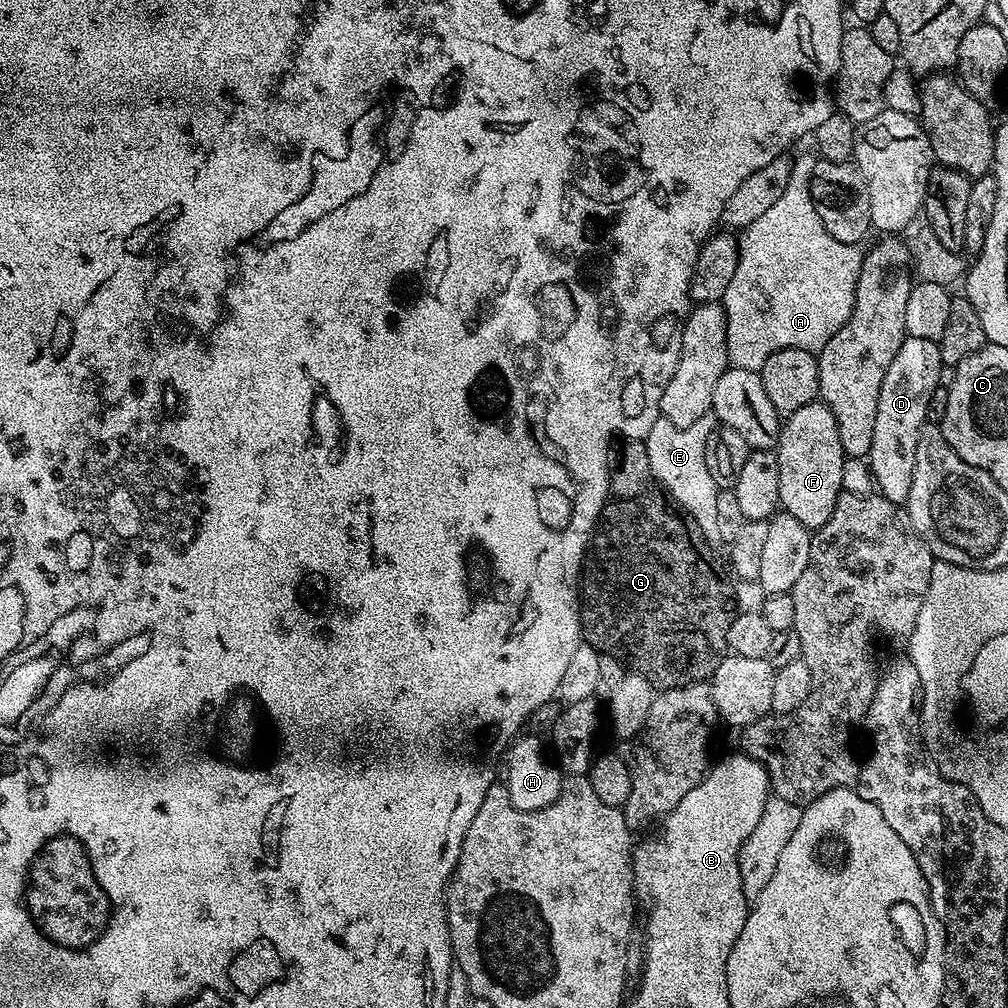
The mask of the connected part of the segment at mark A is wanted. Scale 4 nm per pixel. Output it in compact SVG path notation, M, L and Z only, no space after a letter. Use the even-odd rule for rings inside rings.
M815 155L795 157L790 182L786 182L786 190L782 190L778 202L774 202L774 206L770 206L758 222L743 229L739 237L740 257L734 278L730 278L730 286L726 286L722 297L728 363L733 368L758 370L776 348L801 348L819 354L826 342L830 342L830 338L834 338L834 334L838 334L840 327L850 318L864 252L860 244L843 244L830 238L826 226L822 226L822 218L818 218L812 205L808 185L816 162Z

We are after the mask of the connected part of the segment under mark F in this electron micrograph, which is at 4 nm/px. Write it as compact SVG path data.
M813 402L802 406L802 410L787 413L774 451L778 458L780 508L798 518L798 522L809 530L826 526L826 522L830 522L830 514L834 514L834 502L838 502L845 487L846 463L842 442L838 438L838 426L827 404Z

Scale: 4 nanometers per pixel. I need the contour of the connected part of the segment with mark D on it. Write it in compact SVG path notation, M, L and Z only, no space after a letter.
M905 335L890 366L886 366L882 390L878 390L874 440L870 442L866 457L866 463L872 467L872 476L880 487L877 488L879 495L898 505L903 505L910 494L910 482L914 478L914 450L918 448L918 434L920 427L926 423L926 406L935 388L933 341Z

